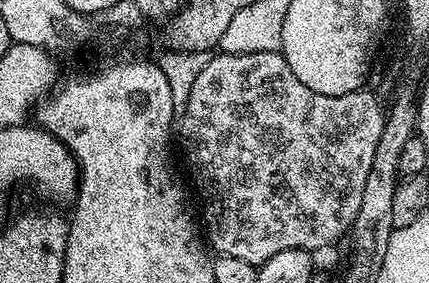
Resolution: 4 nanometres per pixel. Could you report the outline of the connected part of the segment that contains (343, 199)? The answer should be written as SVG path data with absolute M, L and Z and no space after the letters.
M225 52L225 53L223 53L223 54L216 54L216 55L213 55L213 56L212 56L212 57L211 57L211 58L208 58L208 59L205 59L205 61L204 61L204 69L203 69L203 70L202 70L202 72L201 72L201 73L200 73L200 74L198 74L198 78L196 78L196 79L195 79L195 81L194 81L194 86L193 86L193 89L192 89L192 91L191 91L191 92L190 92L190 98L189 98L189 101L188 101L188 102L186 102L186 112L185 112L185 116L184 116L184 117L182 117L182 118L180 118L180 119L179 119L179 120L178 120L178 148L179 148L179 151L180 151L180 148L181 148L181 150L182 150L182 151L184 151L184 156L185 156L185 158L186 158L186 159L188 159L188 172L189 172L189 174L190 174L190 175L192 175L192 184L193 184L193 185L192 185L192 184L191 184L191 187L192 187L192 188L193 188L193 189L194 189L194 192L195 192L195 188L194 188L194 187L196 187L196 192L197 192L197 194L198 194L198 195L200 195L200 204L201 204L201 206L202 206L202 207L204 207L204 220L203 220L203 219L202 219L202 228L203 228L203 231L204 231L204 232L205 232L205 233L206 233L206 240L207 240L207 243L208 243L208 244L209 244L209 245L210 245L210 248L211 248L211 251L212 251L212 252L213 252L213 253L216 253L216 254L219 254L219 255L221 255L221 256L229 256L229 257L230 257L230 258L242 258L242 262L250 262L250 263L251 263L251 264L254 264L254 265L257 265L257 266L259 266L259 265L261 265L261 264L264 264L264 263L265 263L265 262L266 262L266 261L267 261L267 260L269 260L269 259L270 259L270 258L274 258L274 254L278 254L278 253L280 253L280 252L281 252L281 250L298 250L298 249L299 249L299 248L301 248L301 249L302 249L302 250L306 250L306 251L307 251L307 252L311 252L311 253L315 253L315 252L316 252L316 251L317 251L317 249L316 249L316 248L328 248L328 247L330 247L330 246L331 246L331 244L336 244L336 243L338 243L338 242L339 242L339 240L340 240L340 239L342 239L342 238L343 238L343 240L344 240L344 239L345 239L345 237L347 237L347 236L348 236L348 235L349 235L349 232L350 232L350 229L351 229L351 227L352 227L352 223L353 223L353 222L355 222L355 216L356 216L356 215L357 215L357 214L358 214L358 212L359 212L359 207L360 207L360 205L361 205L361 201L362 201L362 190L364 190L364 189L365 189L365 185L366 185L366 178L367 178L367 177L369 177L369 173L370 173L370 166L372 166L372 165L373 165L373 159L374 159L374 152L375 152L375 150L376 150L376 149L377 149L377 145L378 145L378 140L379 140L379 139L380 139L380 137L381 137L381 135L382 135L382 132L383 132L383 126L384 126L384 121L385 121L385 115L386 115L386 108L385 108L385 105L384 105L384 104L383 104L383 106L382 106L382 105L380 105L380 100L379 100L379 98L378 98L378 97L376 97L376 96L375 96L375 94L374 94L374 93L372 93L372 92L368 92L368 91L369 91L369 90L361 90L361 91L359 91L359 92L351 92L351 93L350 93L350 94L338 94L338 95L337 95L337 96L331 96L331 95L330 95L330 94L318 94L318 90L310 90L310 86L306 86L306 85L305 85L305 84L303 84L303 82L298 82L298 77L296 77L296 75L295 75L295 74L294 74L294 70L290 70L290 66L289 66L289 65L288 65L288 63L287 63L287 62L286 62L286 58L285 58L285 57L284 57L284 55L282 55L282 54L281 54L281 53L280 53L280 52L259 52L259 53L258 53L258 54L230 54L230 53L229 53L229 52Z

